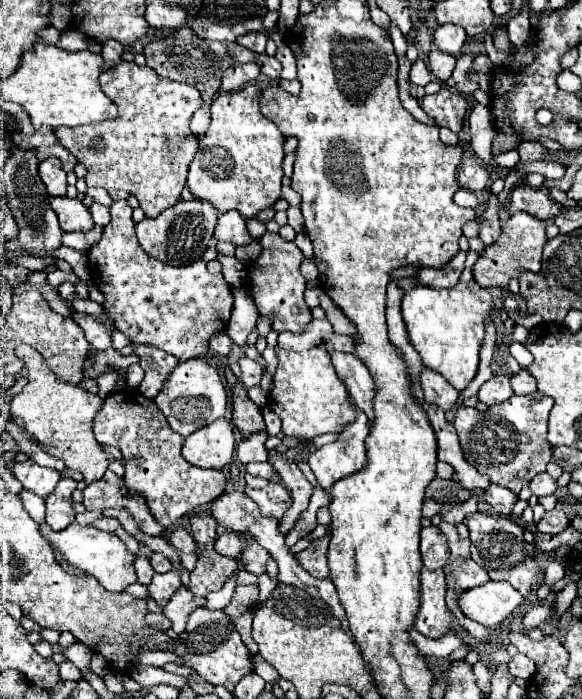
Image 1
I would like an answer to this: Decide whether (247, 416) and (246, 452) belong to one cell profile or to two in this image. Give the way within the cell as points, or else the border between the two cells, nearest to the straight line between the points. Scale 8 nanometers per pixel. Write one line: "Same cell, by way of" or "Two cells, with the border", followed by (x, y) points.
Two cells, with the border (243, 438), (248, 439), (248, 437), (251, 437), (252, 435), (254, 435), (254, 433), (265, 432)

